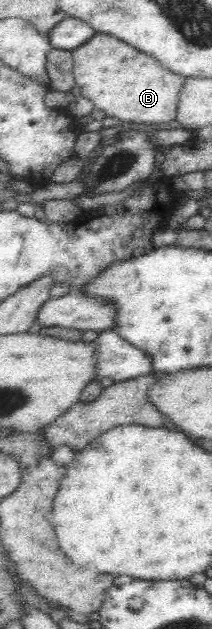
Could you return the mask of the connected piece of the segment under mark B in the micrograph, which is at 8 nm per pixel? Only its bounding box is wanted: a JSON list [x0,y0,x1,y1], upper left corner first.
[72,35,185,124]

